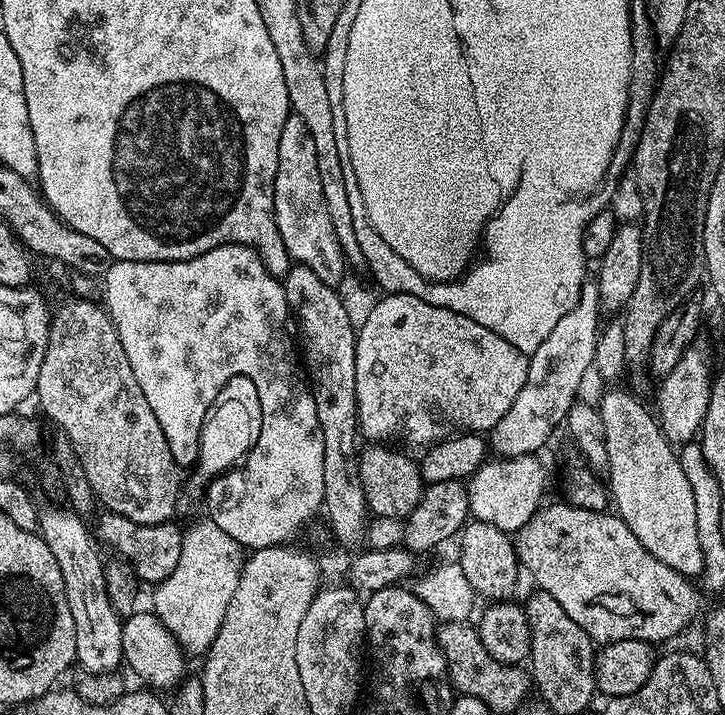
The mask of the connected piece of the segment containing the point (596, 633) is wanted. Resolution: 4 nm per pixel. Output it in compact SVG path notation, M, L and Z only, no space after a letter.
M559 502L560 504L552 504L541 506L536 513L530 518L524 526L515 533L514 543L516 546L516 558L521 565L537 580L539 587L543 591L549 592L554 598L558 598L558 606L562 606L562 610L566 610L566 614L570 614L570 618L574 618L574 622L578 622L578 626L582 626L582 630L586 630L586 634L597 645L603 646L610 642L618 642L619 640L647 640L649 642L657 642L656 640L668 640L671 636L676 636L696 615L699 617L700 612L700 592L701 589L695 588L693 581L683 575L676 569L672 569L655 557L642 544L638 537L635 536L627 522L622 520L619 515L613 514L611 511L595 512L594 510L582 510L575 508L573 504L567 502Z

